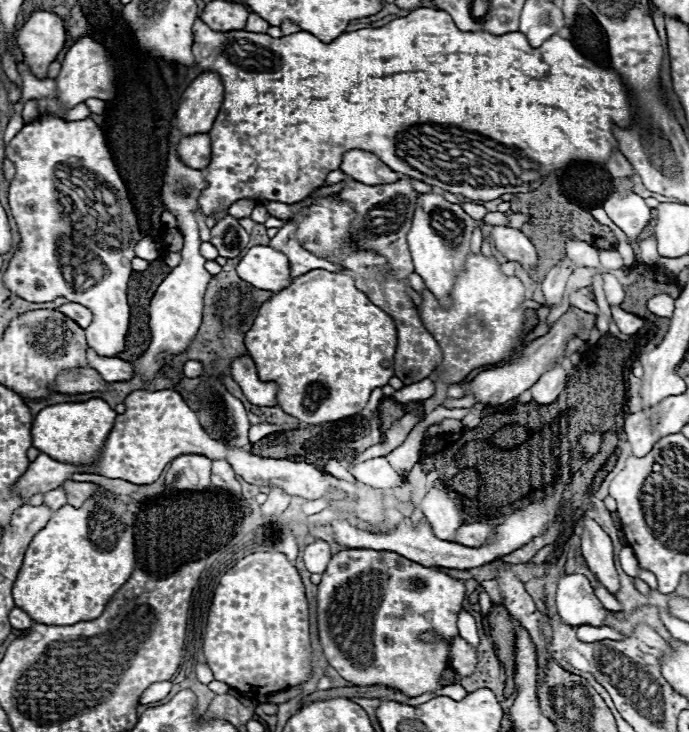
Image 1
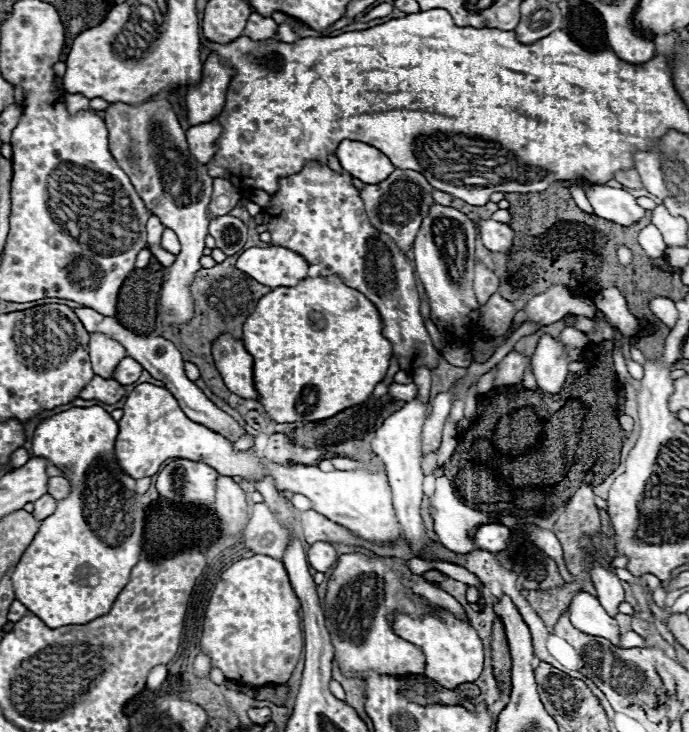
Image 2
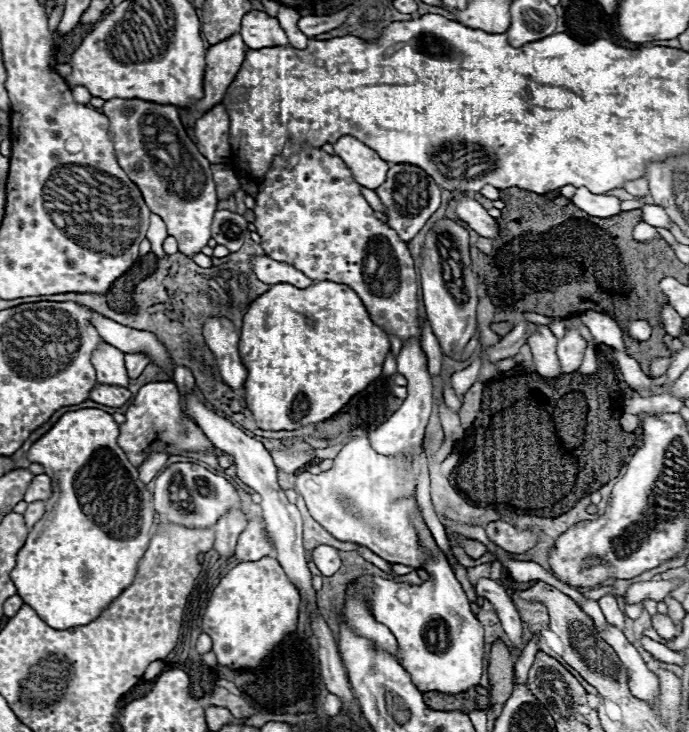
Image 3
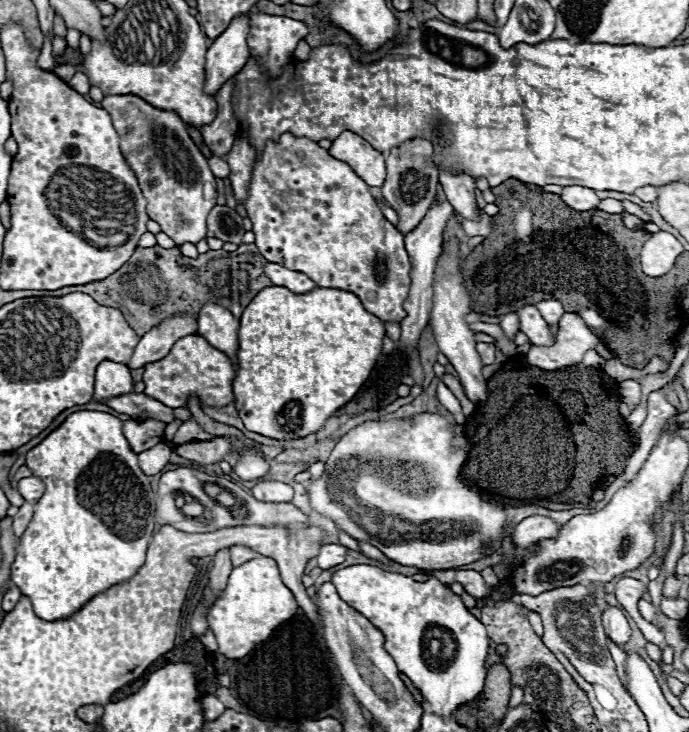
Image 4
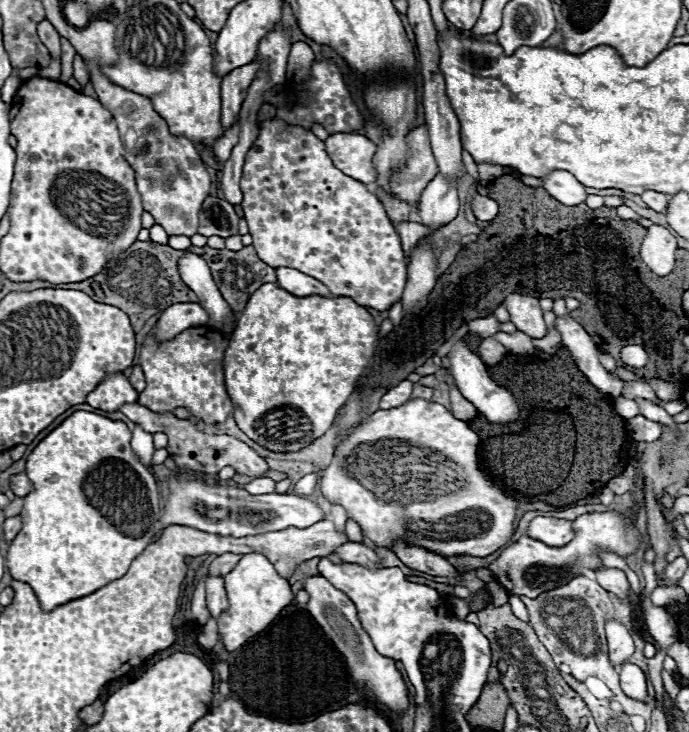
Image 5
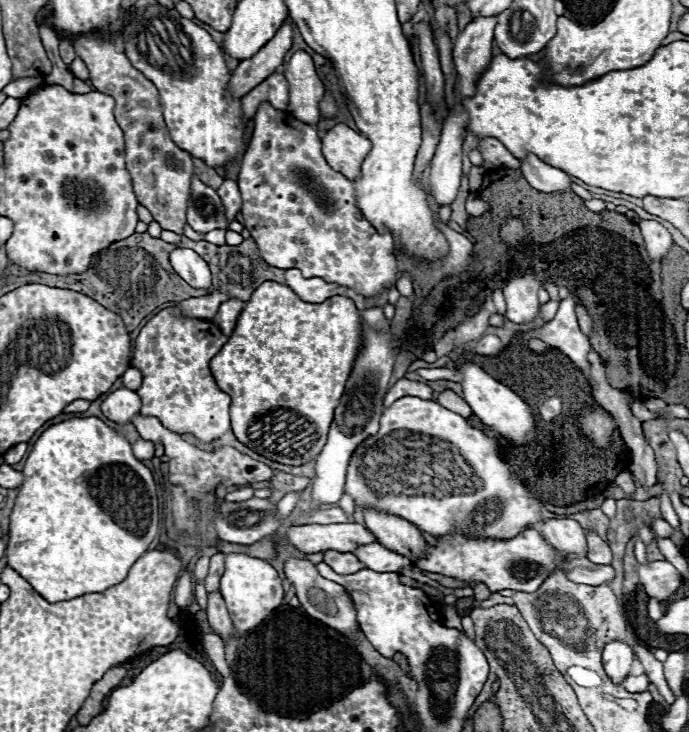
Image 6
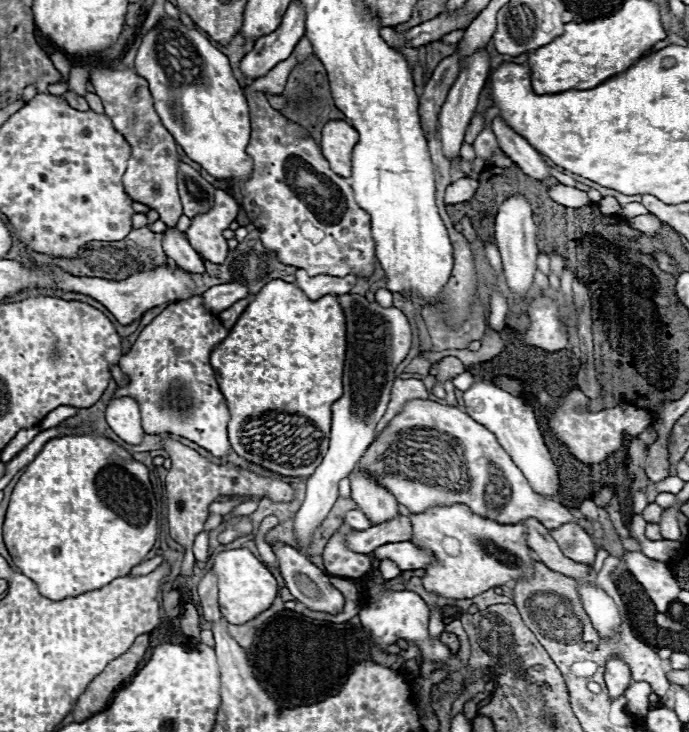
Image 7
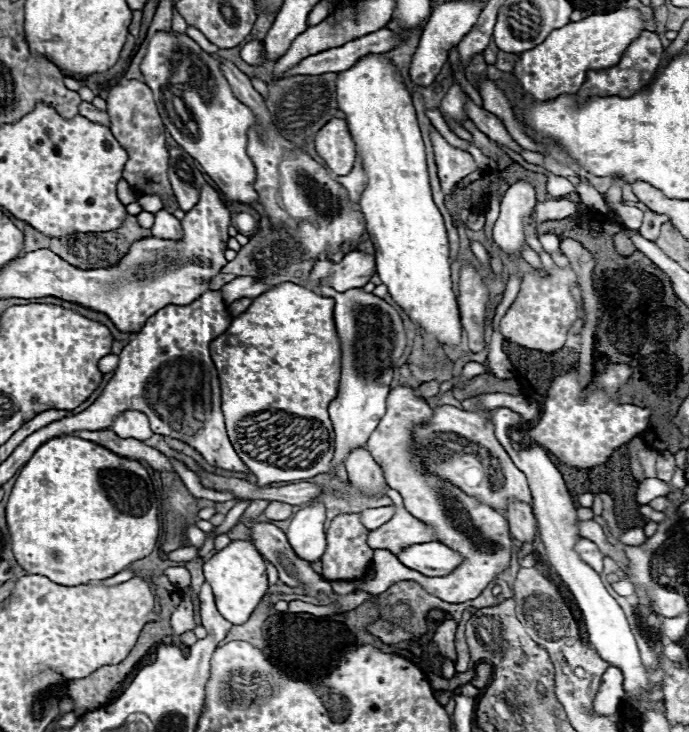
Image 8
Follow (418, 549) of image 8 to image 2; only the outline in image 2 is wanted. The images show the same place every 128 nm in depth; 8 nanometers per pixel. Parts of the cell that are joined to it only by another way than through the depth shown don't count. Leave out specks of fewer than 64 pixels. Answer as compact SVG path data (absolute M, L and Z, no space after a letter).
M314 542L308 548L308 564L316 570L316 572L328 572L332 568L332 564L336 562L336 552L328 542Z

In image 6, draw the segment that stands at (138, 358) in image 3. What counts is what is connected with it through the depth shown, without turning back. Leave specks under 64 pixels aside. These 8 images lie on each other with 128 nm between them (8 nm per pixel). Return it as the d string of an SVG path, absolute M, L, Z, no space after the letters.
M212 292L212 294L200 296L200 298L182 300L178 306L180 306L180 310L184 310L184 314L188 314L188 318L214 318L220 304L226 300L228 300L226 294Z

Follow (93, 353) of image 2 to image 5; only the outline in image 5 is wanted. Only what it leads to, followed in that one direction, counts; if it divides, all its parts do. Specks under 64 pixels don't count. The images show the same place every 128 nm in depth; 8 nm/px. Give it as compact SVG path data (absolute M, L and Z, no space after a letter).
M122 372L116 374L106 374L102 382L92 390L86 398L86 404L106 410L106 412L116 412L122 404L136 402L138 394L128 382L128 378Z

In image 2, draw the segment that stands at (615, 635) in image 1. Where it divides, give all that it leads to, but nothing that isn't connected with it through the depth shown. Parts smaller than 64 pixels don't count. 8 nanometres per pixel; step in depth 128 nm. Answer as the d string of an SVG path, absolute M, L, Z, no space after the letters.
M624 632L624 634L620 634L620 644L624 646L624 648L640 648L640 646L646 646L646 642L644 642L644 638L642 636L638 636L636 632Z

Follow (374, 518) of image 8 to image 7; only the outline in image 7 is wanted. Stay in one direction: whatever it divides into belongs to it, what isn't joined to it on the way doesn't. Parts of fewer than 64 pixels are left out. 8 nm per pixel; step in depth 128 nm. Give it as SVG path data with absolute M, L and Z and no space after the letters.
M350 510L350 512L346 512L346 514L342 516L342 524L348 524L348 526L354 528L354 530L364 530L364 528L372 526L370 520L368 520L360 510Z

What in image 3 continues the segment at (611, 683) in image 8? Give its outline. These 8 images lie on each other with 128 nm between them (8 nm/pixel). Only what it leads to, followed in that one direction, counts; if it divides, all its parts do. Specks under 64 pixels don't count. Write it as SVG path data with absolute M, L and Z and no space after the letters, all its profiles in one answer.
M614 594L602 596L602 598L598 600L598 604L600 604L600 608L602 608L602 612L604 612L604 616L606 616L606 620L608 620L610 624L614 624L614 626L618 626L618 628L624 628L624 614L622 614L622 610L620 610L618 600L616 600Z

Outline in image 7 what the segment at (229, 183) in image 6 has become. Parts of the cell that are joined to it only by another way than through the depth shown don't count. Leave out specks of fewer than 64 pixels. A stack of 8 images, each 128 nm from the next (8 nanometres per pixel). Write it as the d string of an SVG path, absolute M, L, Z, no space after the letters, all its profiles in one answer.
M216 190L214 206L208 214L196 216L194 226L188 228L186 236L198 254L214 264L222 264L228 252L226 238L222 238L222 230L226 230L238 214L240 206L236 198L224 190Z

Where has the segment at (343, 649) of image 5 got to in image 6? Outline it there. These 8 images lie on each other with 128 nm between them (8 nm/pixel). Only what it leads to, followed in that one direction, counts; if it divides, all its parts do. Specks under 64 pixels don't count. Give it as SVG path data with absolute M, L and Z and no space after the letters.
M290 558L286 560L284 564L284 572L288 576L288 580L294 584L296 588L296 596L302 604L302 608L316 620L324 622L326 626L332 626L334 630L340 630L340 634L344 636L352 636L358 632L358 622L356 622L356 608L354 608L354 602L352 598L348 596L348 592L332 582L332 580L326 580L318 574L316 566L308 560L298 560L298 558Z

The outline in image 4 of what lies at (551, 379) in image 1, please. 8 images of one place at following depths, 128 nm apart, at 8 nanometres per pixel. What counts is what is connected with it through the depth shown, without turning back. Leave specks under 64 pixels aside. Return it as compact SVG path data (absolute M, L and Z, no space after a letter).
M524 306L522 310L518 310L518 316L520 316L520 330L528 336L528 340L534 346L552 346L554 344L554 336L536 306Z

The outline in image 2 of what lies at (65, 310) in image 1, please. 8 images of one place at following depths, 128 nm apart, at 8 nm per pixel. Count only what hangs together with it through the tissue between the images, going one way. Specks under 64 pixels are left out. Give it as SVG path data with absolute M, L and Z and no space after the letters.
M74 308L74 312L76 312L76 316L80 318L80 322L84 324L84 328L86 328L88 332L100 332L100 330L102 330L102 332L106 332L106 334L112 334L112 336L126 348L128 356L136 358L136 362L140 362L140 364L144 366L144 370L148 370L156 380L162 380L162 382L166 384L166 388L174 394L174 398L180 402L180 408L186 412L188 418L192 418L194 422L200 422L200 424L204 424L204 426L208 426L210 430L214 430L214 432L218 432L218 434L224 434L224 436L226 436L228 440L232 440L232 442L246 434L246 430L240 428L238 422L236 422L232 416L228 416L226 412L222 412L220 408L216 408L216 406L204 396L204 392L202 392L192 380L186 378L186 374L184 374L184 360L182 360L180 352L176 350L176 346L174 346L170 340L160 338L160 336L158 336L158 338L154 338L154 336L138 336L138 334L126 330L126 328L124 328L122 324L118 324L114 318L106 318L106 316L98 314L98 312L92 310L92 308Z

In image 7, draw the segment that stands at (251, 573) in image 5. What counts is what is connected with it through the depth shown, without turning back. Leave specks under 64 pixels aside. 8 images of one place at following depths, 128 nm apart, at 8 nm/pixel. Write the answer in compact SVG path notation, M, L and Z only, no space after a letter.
M226 550L214 558L214 572L220 588L220 610L230 624L246 624L260 612L268 610L278 596L278 582L272 572L248 550Z

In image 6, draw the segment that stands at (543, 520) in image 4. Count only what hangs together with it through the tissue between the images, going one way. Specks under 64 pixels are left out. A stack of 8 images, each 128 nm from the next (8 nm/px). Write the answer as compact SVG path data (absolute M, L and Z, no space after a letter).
M550 518L542 522L538 530L552 548L566 552L566 554L586 556L586 534L576 520Z

